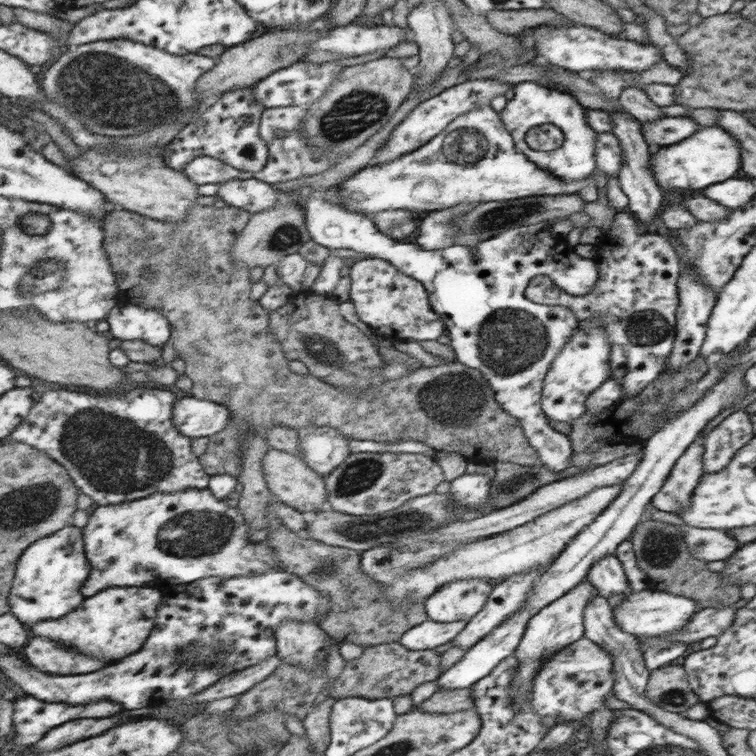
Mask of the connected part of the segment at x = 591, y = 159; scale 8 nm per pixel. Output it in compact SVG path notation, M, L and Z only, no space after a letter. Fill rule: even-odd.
M537 81L518 83L513 89L514 97L508 100L504 109L499 112L499 118L510 132L516 149L538 167L548 169L552 175L556 175L562 181L580 180L592 174L596 170L596 140L599 134L587 121L586 106L580 104L572 93L558 92L540 86L540 82ZM546 123L557 126L564 133L562 145L551 151L538 151L528 147L525 142L528 131Z

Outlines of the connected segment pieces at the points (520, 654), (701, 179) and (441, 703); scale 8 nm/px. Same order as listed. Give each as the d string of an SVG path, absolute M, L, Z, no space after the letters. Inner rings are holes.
M584 580L564 596L561 596L560 599L542 608L528 621L522 640L513 653L514 658L518 659L518 672L514 674L514 680L510 682L512 707L522 707L522 703L528 698L528 693L532 694L532 684L535 682L536 671L538 671L538 667L542 668L542 661L546 657L560 651L562 647L575 643L586 635L584 632L585 609L595 598L594 596L599 596L598 589L590 581Z
M716 125L702 127L686 140L670 146L655 147L651 153L650 169L662 192L664 189L680 188L687 192L698 193L716 183L738 177L742 169L740 141Z
M470 688L462 690L442 690L436 691L430 698L419 705L413 706L418 711L428 713L451 713L474 709L474 699Z

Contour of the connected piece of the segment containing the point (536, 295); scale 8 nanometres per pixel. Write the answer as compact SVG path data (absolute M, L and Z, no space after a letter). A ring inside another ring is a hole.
M627 210L624 212L616 213L614 216L614 220L612 220L612 226L610 226L610 230L607 232L603 232L602 236L598 238L598 241L595 244L592 244L595 255L594 260L596 263L600 264L600 276L599 283L596 284L595 288L592 288L591 292L588 292L586 296L571 296L565 290L562 290L554 281L550 280L548 276L536 276L531 282L528 283L528 288L526 290L526 296L531 300L534 300L536 304L556 304L568 308L574 308L574 314L576 314L576 318L578 318L577 324L582 323L582 321L590 321L590 319L594 319L594 317L602 317L606 324L604 324L604 329L608 331L608 341L612 343L612 348L610 348L611 352L611 360L610 360L610 378L616 379L616 381L620 381L622 383L622 396L620 396L620 401L624 398L632 398L634 395L640 394L640 391L646 390L648 386L655 379L658 379L662 373L662 370L666 368L666 364L668 361L668 356L671 356L672 350L675 348L675 339L676 339L676 324L678 323L678 310L679 310L679 273L682 271L682 264L680 264L678 252L676 252L675 248L672 247L672 243L670 243L669 237L664 236L664 232L660 233L657 229L654 231L649 231L648 228L643 228L639 221Z

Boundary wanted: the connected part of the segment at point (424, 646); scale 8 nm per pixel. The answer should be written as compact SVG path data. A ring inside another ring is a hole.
M426 620L407 630L399 643L413 651L434 649L453 640L464 629L466 623L466 620L450 623Z

